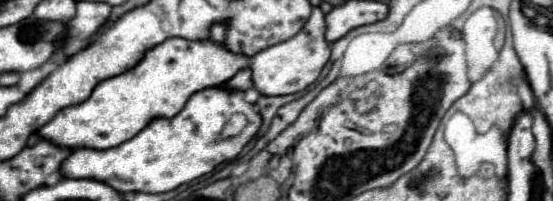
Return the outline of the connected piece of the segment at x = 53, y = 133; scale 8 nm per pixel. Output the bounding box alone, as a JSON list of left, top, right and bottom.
[39,38,247,150]

